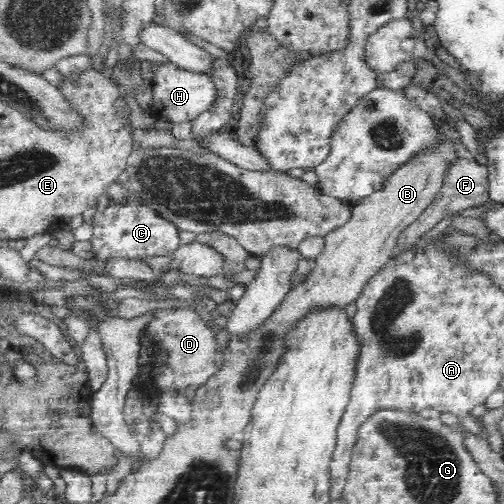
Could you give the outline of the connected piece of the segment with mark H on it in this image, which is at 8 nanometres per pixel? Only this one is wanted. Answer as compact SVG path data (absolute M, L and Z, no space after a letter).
M169 61L164 64L154 63L151 68L153 76L152 94L154 105L148 112L156 119L165 118L172 124L192 121L200 113L212 108L216 102L216 87L207 74L188 72Z

